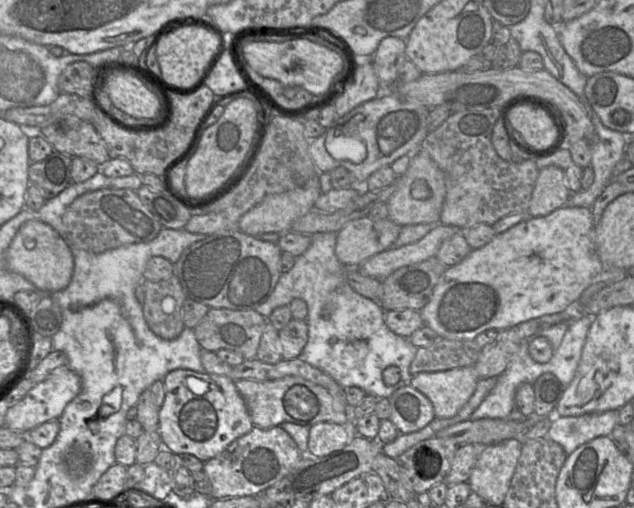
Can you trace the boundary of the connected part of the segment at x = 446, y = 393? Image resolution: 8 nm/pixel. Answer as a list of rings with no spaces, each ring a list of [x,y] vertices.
[[[473,366],[413,375],[410,385],[433,404],[437,418],[451,418],[471,398],[479,381]]]

